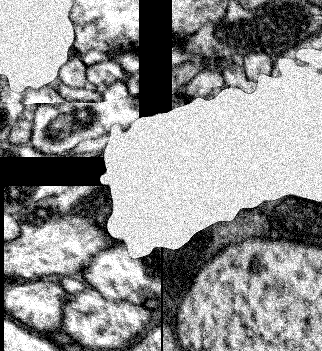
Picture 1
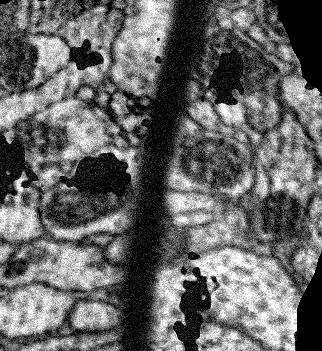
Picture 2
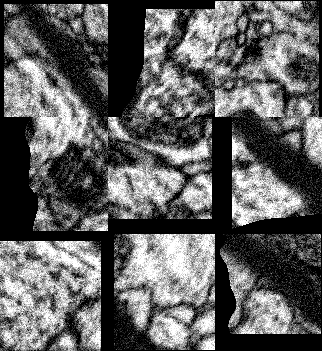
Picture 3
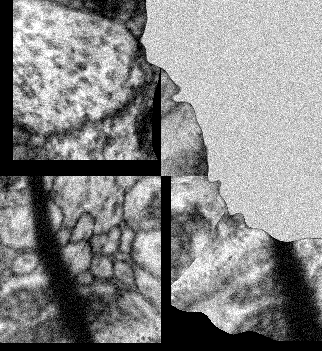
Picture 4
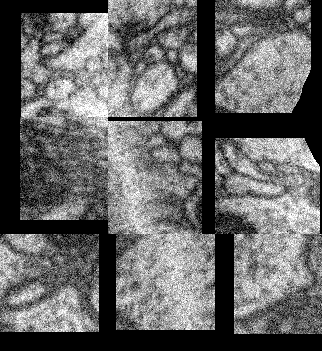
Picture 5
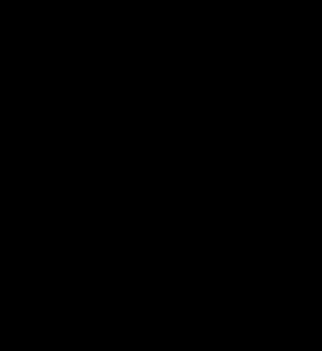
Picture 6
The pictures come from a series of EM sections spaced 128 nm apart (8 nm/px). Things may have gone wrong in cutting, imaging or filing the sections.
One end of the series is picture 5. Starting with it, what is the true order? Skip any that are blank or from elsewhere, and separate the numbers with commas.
5, 1, 4, 3, 2

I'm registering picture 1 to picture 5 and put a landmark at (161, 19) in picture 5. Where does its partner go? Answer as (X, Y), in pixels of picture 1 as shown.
(199, 29)

